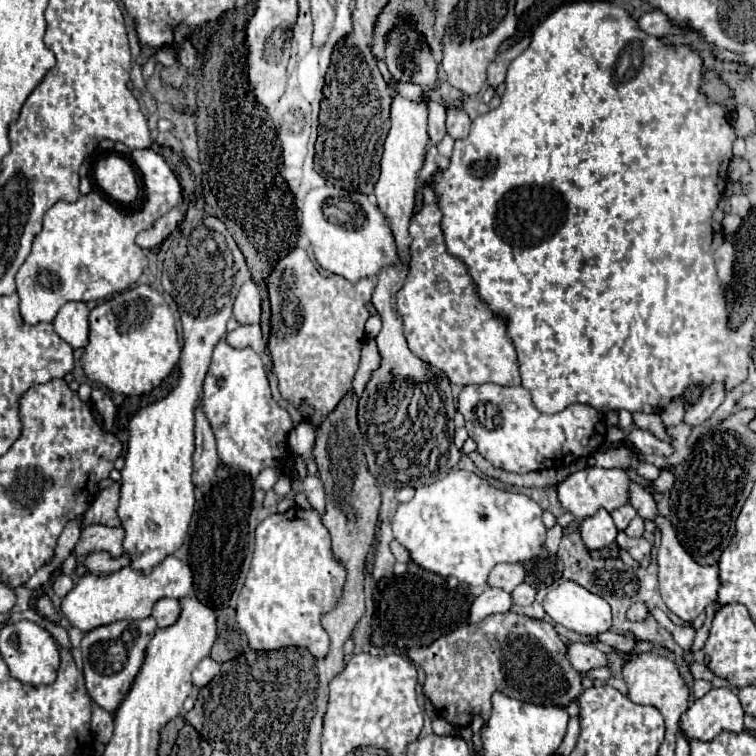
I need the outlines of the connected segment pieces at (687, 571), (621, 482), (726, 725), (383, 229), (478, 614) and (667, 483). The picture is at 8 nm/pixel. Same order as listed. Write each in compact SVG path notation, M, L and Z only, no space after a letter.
M661 514L655 516L655 528L661 528L661 548L659 548L659 592L667 608L677 614L683 622L693 622L711 602L717 600L719 576L715 566L701 566L697 564L685 548L679 544L675 530L667 518Z
M583 468L583 470L577 470L573 474L569 474L563 482L559 482L555 486L557 490L557 498L561 502L561 506L571 512L573 516L577 518L589 518L593 516L599 508L605 508L609 512L613 512L615 508L623 506L629 502L629 496L627 496L627 488L629 488L629 476L627 472L619 470L619 468Z
M715 688L691 702L679 720L679 728L687 740L711 742L723 730L743 732L743 716L737 694L729 688Z
M335 186L311 190L301 210L301 228L305 228L309 236L319 266L349 282L379 274L383 266L391 266L397 260L391 230L379 208L365 194L347 192Z
M487 588L483 594L475 598L471 604L471 622L481 622L489 614L499 614L499 612L509 612L511 608L511 596L505 590L499 588Z
M661 470L661 476L653 482L653 490L659 490L659 492L667 492L667 490L671 490L671 486L673 486L673 474L671 474L671 470Z

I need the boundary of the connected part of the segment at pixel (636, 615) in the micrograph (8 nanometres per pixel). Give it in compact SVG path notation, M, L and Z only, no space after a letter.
M631 604L631 606L629 606L629 612L627 612L627 618L629 618L629 620L633 620L633 622L643 622L647 616L649 616L647 604Z

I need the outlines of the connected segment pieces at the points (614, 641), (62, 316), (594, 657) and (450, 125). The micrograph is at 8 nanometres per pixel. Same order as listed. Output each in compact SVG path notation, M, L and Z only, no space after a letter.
M601 632L601 636L597 636L597 640L599 640L599 642L605 642L605 644L611 646L611 648L621 650L621 652L629 652L629 650L633 650L633 646L635 646L633 640L627 640L625 636L615 634L615 632Z
M85 302L63 304L53 320L55 332L73 348L85 348L89 336L89 308Z
M583 642L567 644L567 658L573 664L573 668L581 674L591 670L591 668L599 668L599 666L607 664L603 652L599 652L591 644L583 644Z
M457 106L447 108L447 132L453 138L465 138L469 134L469 126L471 126L471 118L463 108Z

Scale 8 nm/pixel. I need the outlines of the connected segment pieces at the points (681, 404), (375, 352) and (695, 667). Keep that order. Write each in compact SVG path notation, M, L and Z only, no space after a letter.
M677 398L677 400L671 400L663 410L661 410L661 420L663 424L669 428L673 424L679 424L683 422L683 414L685 414L685 398Z
M369 338L363 346L363 354L361 354L361 366L355 374L355 380L353 380L353 388L355 388L355 394L361 396L361 392L365 390L365 384L371 380L373 372L381 366L381 354L379 354L379 348L377 348L377 342L373 338Z
M699 662L689 664L689 668L691 668L691 676L693 676L695 680L699 680L699 678L703 678L703 680L711 680L711 678L715 676L705 664L699 664Z

